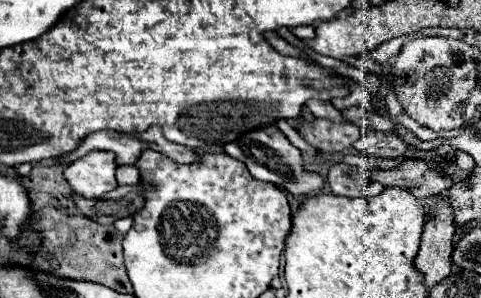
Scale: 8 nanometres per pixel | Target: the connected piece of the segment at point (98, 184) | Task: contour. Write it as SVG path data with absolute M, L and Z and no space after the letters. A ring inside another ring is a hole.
M91 151L85 157L65 167L65 177L73 183L75 193L85 197L101 197L103 193L117 187L115 179L115 153Z

